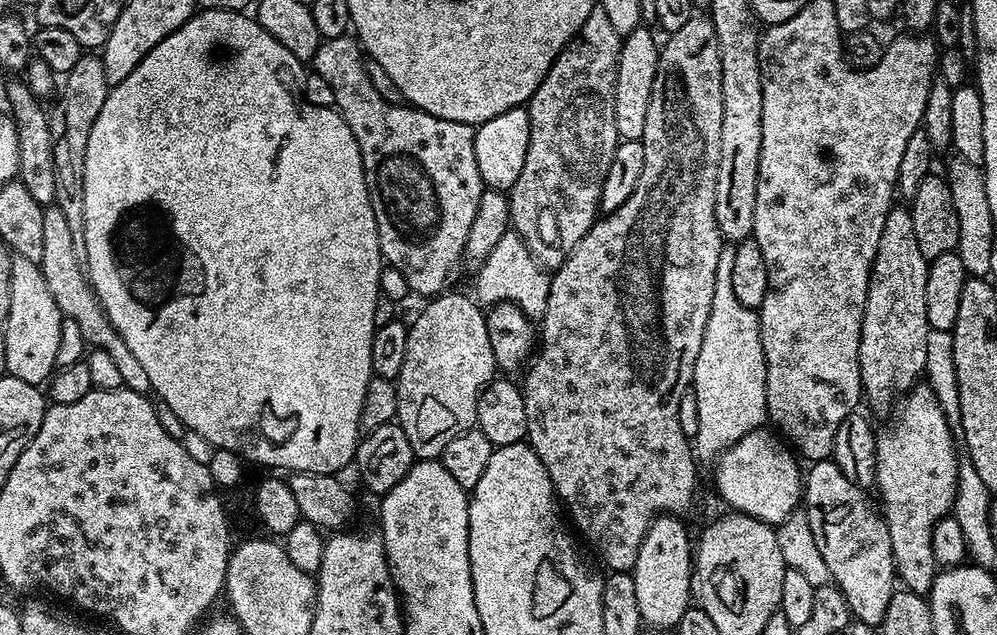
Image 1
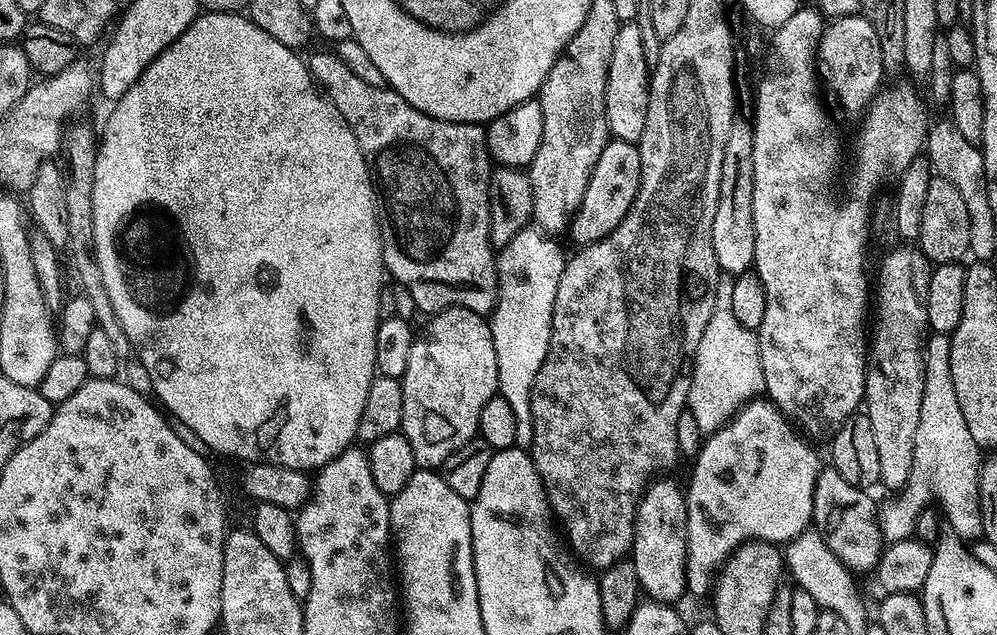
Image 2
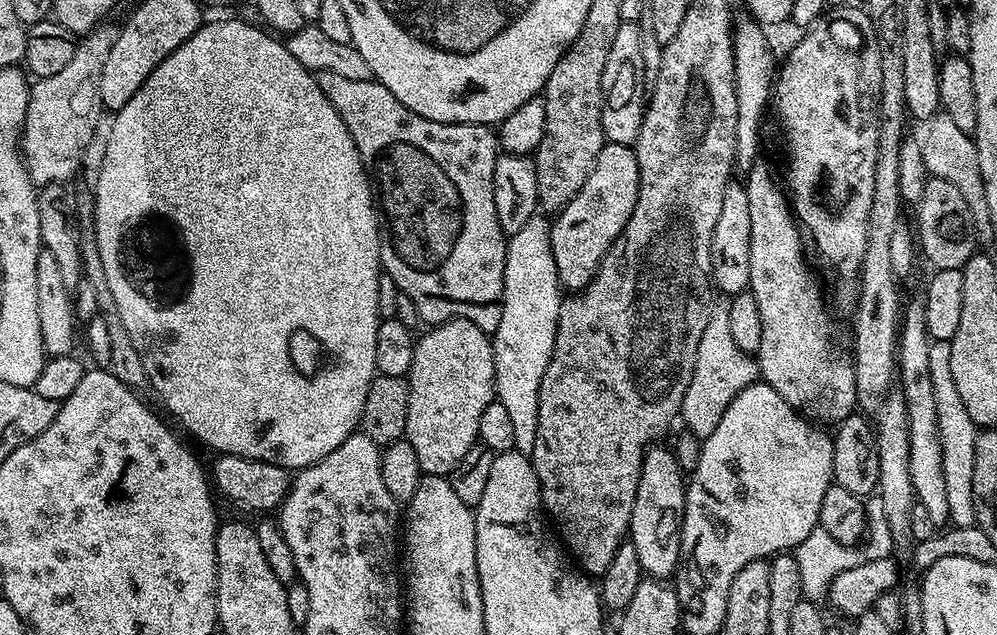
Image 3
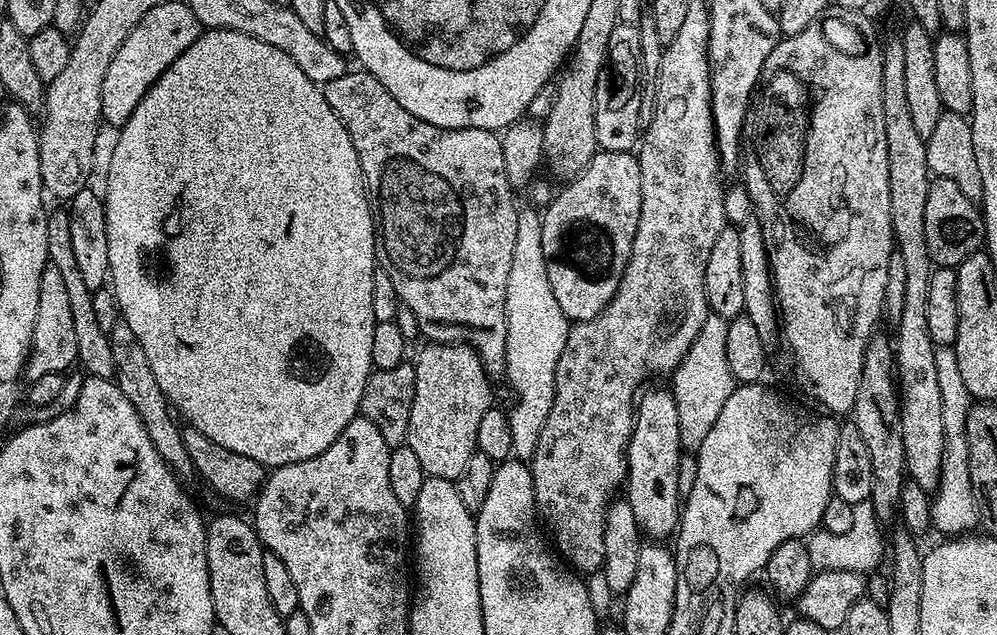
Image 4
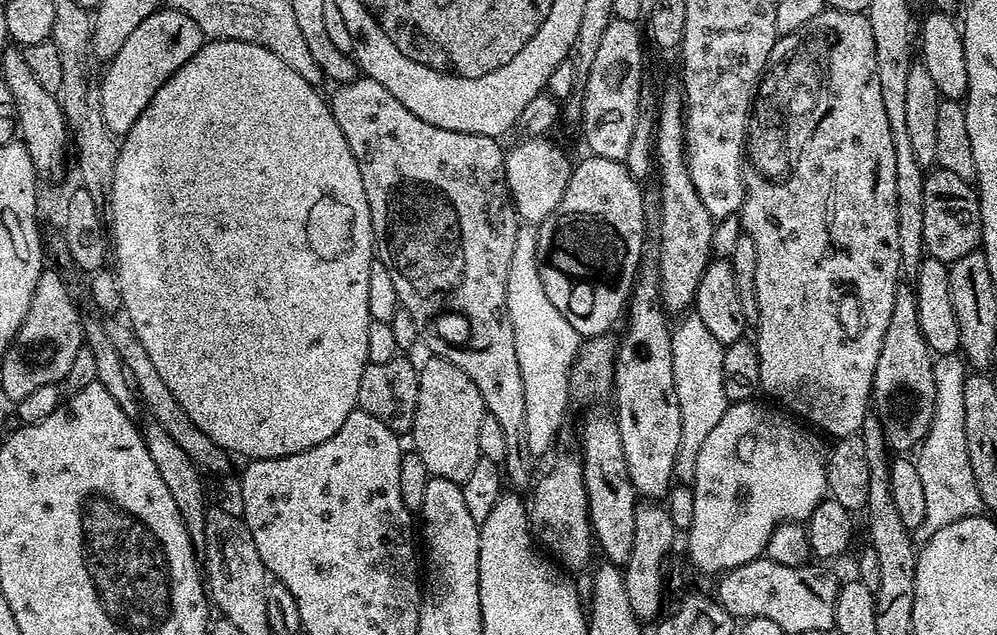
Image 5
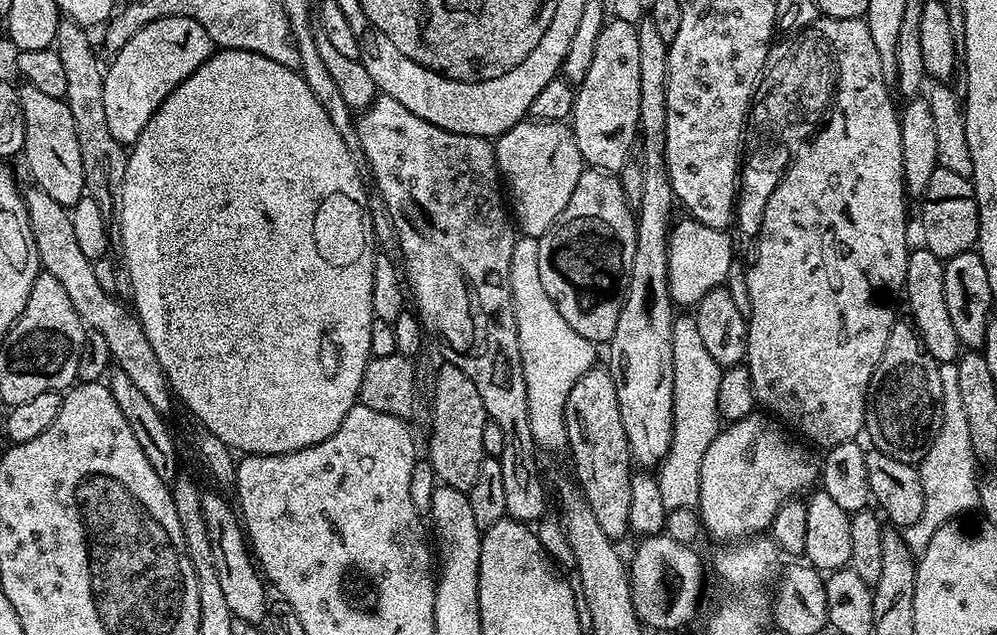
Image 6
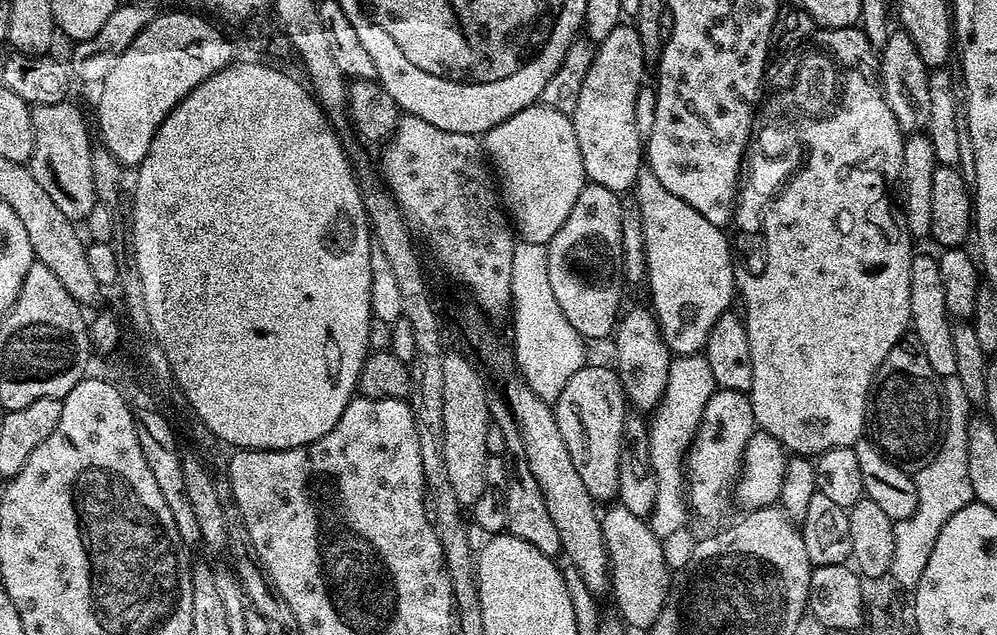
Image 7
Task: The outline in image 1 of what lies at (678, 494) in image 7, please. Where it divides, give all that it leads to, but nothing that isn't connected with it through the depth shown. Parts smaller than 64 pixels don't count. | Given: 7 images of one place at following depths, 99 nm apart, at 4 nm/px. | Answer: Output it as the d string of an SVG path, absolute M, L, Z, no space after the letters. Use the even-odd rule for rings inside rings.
M726 246L718 258L714 302L710 306L710 318L706 318L702 350L698 350L698 362L694 366L691 383L698 404L698 434L694 439L694 452L701 461L719 460L726 449L734 446L734 442L768 420L766 358L762 350L760 314L757 309L747 308L738 302L730 274L734 274L734 247Z

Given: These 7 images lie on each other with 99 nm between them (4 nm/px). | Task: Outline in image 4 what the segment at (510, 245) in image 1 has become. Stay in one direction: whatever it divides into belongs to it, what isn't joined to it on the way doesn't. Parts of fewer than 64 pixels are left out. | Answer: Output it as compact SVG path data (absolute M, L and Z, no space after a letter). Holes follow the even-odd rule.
M527 207L518 211L514 262L510 262L510 282L506 282L508 333L504 367L506 381L516 395L516 405L507 409L512 456L525 462L531 461L534 450L538 450L542 426L550 418L550 406L554 406L554 374L570 327L568 317L562 314L562 306L558 306L558 298L554 298L554 290L550 290L546 258L542 258L541 213L535 207Z

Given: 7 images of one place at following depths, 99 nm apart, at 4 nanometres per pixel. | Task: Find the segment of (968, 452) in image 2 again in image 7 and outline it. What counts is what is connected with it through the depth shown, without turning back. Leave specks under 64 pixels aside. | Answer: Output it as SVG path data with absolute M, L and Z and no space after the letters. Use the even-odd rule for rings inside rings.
M956 375L943 381L944 394L944 431L934 458L922 470L914 474L918 506L914 514L905 520L894 523L894 562L890 579L897 589L915 590L918 578L926 570L926 562L930 558L930 550L934 550L934 542L938 542L938 534L942 534L942 526L962 510L962 506L973 503L970 490L970 473L966 466L966 446L968 445L968 422L970 419L970 401L966 398L966 390L962 390L962 382Z

